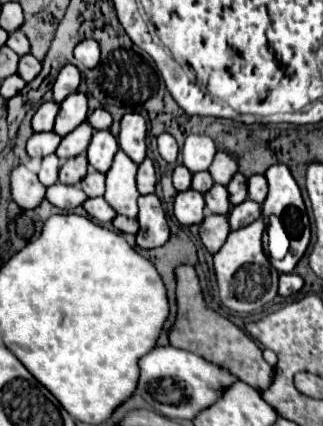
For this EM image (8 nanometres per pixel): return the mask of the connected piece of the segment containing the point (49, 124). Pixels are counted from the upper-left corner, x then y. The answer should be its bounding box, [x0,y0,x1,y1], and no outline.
[32,101,60,133]

